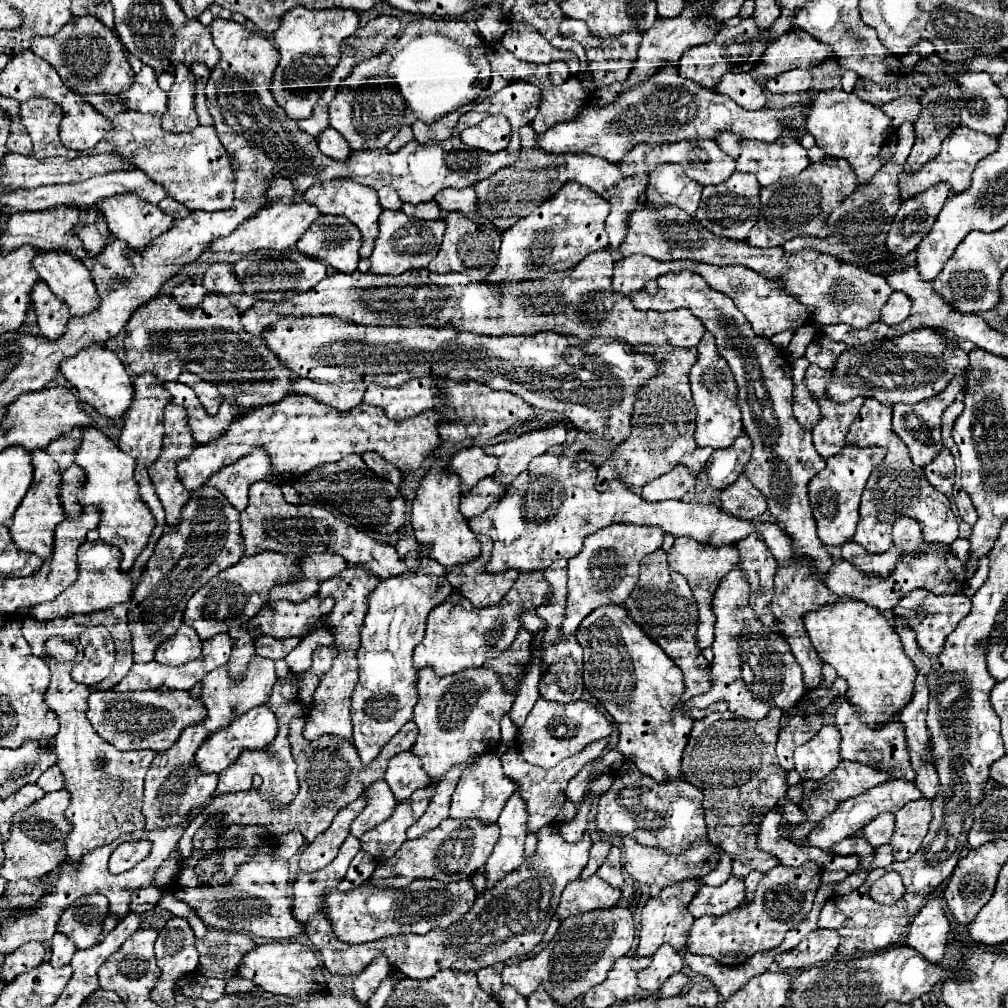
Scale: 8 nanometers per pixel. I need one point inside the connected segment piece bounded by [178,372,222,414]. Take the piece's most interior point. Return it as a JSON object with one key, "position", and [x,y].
{"position":[207,394]}

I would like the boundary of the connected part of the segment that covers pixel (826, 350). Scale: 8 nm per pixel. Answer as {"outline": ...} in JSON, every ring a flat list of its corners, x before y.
{"outline":[[816,334,814,342,806,348,806,358,810,364,816,364,826,370,834,370,834,362,838,362,838,356,848,350,848,344,844,342,834,342,822,334]]}

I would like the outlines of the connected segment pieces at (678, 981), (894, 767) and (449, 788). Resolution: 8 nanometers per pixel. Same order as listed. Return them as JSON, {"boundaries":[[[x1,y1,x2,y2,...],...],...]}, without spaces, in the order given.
{"boundaries":[[[676,973,674,976,670,976,670,978,662,984,662,990,658,990,656,998,664,1000,664,998,677,996,684,992,687,986,688,977,683,973]],[[842,700,836,710,836,726,842,734,842,742,840,742,842,758,868,764,876,770,886,770,890,774,890,780,896,780,896,778,914,780,916,772,910,764,910,754,906,748,902,722,888,722,886,726,880,726,878,730,870,730,870,726,862,726,862,722,858,722,858,712,854,710,854,704,850,700]],[[472,758,472,760,464,762,464,764,454,766,452,770,448,770,448,772,440,778,440,782,438,782,438,786,436,786,436,790,434,790,434,796,432,796,432,800,430,800,426,812,424,812,422,818,420,818,418,822,414,822,414,826,410,826,410,830,406,832,408,838,418,838,418,836,422,836,422,834,434,830,444,818,448,818,450,798,452,798,452,792,454,792,454,788,456,788,456,782,458,782,462,770,464,770,468,764,472,764,474,760,476,760,476,758]]]}

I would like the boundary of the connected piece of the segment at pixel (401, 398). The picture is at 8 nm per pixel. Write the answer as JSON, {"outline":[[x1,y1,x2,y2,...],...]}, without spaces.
{"outline":[[422,376,392,388,372,382,368,384,364,402,382,408,390,420,406,420,434,408,434,396,436,384,430,376]]}

